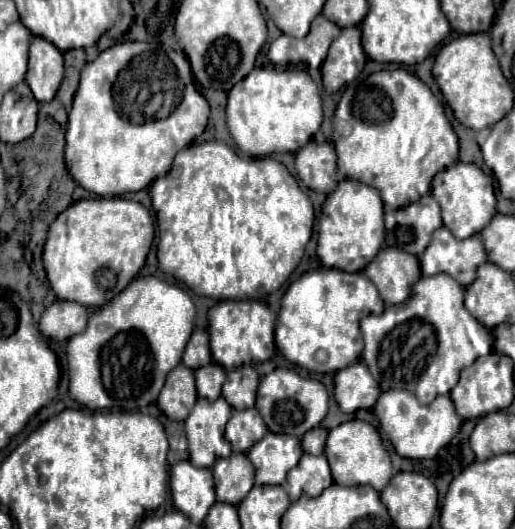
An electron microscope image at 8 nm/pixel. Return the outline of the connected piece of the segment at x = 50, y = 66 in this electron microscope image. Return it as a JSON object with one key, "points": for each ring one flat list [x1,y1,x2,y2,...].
{"points":[[32,38,28,54,26,84,38,102,50,102,62,82,64,60,62,52,44,38]]}

